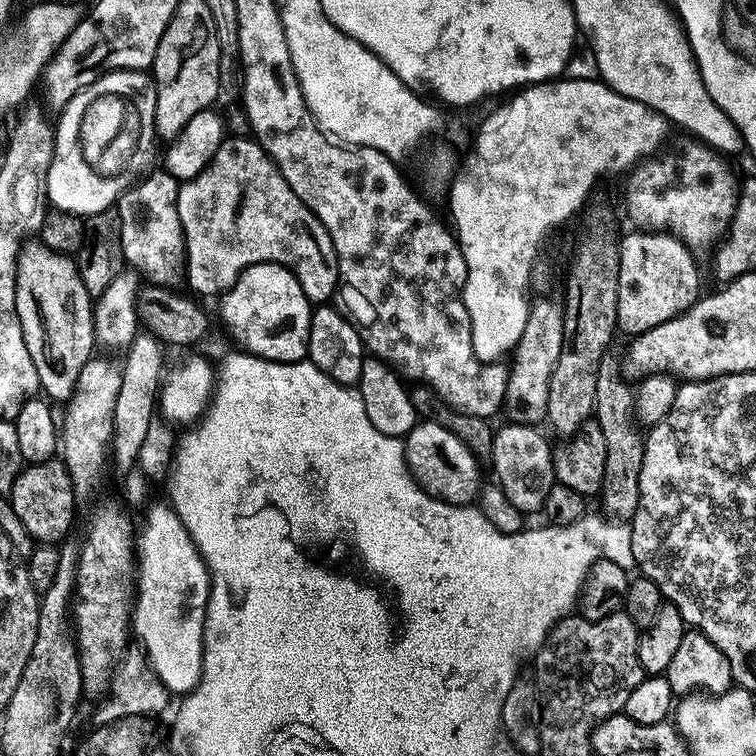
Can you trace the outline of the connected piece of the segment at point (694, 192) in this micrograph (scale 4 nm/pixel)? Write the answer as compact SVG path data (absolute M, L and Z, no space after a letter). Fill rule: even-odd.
M688 138L677 152L660 155L641 159L627 173L628 189L624 192L624 200L628 203L629 218L636 223L633 225L640 230L663 230L682 241L693 254L701 254L700 252L706 251L707 248L715 249L731 229L736 213L738 179L736 180L731 166L727 164L729 161L715 148L692 138Z

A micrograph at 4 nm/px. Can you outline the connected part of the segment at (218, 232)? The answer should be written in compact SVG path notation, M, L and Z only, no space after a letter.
M248 136L226 138L218 146L214 158L194 178L179 185L178 216L184 230L184 249L186 251L186 281L196 292L204 296L216 296L229 292L234 282L245 268L251 264L281 264L296 276L298 286L306 298L316 306L337 295L340 271L336 261L334 242L322 226L322 222L290 190L290 182L282 178L276 164Z

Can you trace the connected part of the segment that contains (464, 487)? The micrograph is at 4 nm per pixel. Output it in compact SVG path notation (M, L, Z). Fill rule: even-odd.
M435 420L416 423L407 436L403 437L404 457L408 470L416 483L434 498L448 504L471 505L477 499L482 487L480 468L476 456L450 430L446 430Z

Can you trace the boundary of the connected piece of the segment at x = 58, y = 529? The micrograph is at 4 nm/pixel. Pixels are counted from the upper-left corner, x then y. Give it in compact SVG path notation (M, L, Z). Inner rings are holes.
M53 458L46 462L28 464L14 482L10 499L14 514L22 518L24 532L32 535L33 541L42 544L56 544L63 541L65 539L63 536L72 528L72 519L76 516L78 493L72 484L68 467L64 464L63 459Z

